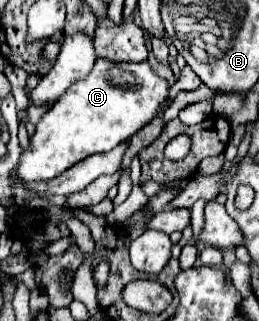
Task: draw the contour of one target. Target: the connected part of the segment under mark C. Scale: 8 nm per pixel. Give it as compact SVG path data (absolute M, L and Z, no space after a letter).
M97 59L91 73L83 81L71 85L37 123L31 145L21 155L17 167L19 179L25 183L49 181L89 155L111 151L149 125L167 99L169 85L151 69L149 61L115 63Z

